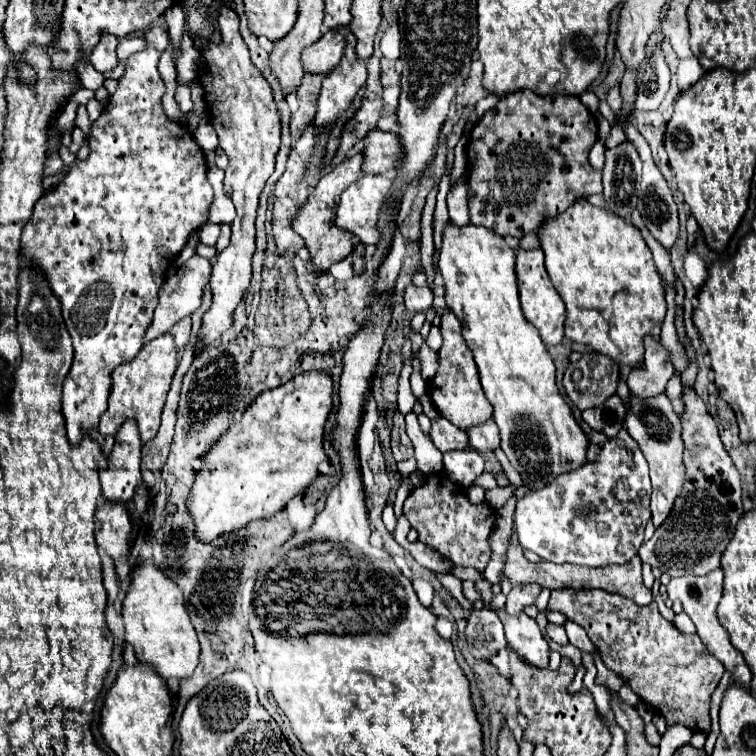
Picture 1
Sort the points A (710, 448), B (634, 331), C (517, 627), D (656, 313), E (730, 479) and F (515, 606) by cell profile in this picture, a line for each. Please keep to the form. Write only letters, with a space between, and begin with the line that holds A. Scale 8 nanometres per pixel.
A E
B D
C
F

